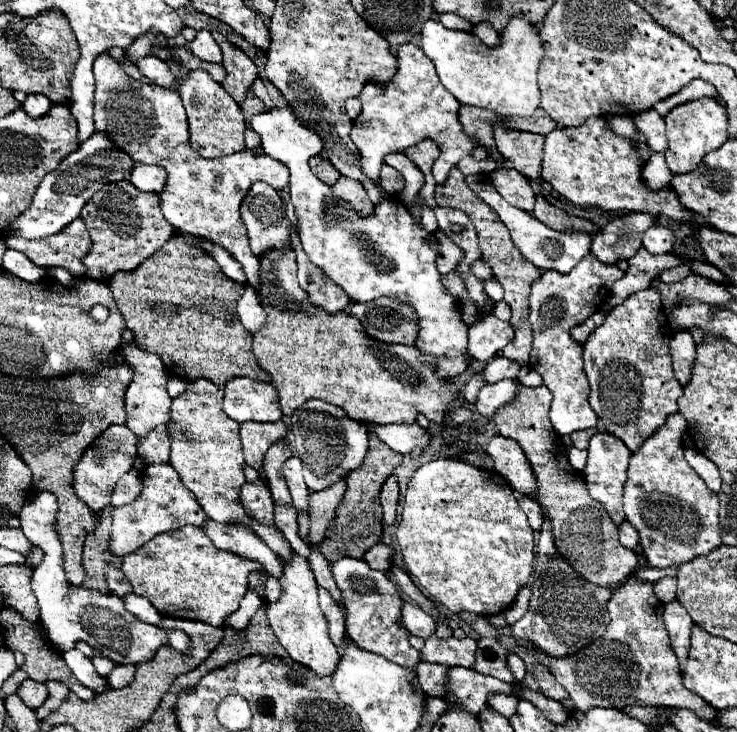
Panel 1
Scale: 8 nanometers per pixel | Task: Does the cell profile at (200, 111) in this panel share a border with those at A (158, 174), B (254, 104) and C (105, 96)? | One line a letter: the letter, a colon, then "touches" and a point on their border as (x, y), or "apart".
A: apart
B: touches (243, 115)
C: touches (188, 135)

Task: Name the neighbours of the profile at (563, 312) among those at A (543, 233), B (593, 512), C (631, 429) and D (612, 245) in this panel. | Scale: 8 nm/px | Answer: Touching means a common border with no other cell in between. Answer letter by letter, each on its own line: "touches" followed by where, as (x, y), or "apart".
A: touches (570, 270)
B: touches (550, 410)
C: touches (588, 384)
D: touches (601, 261)

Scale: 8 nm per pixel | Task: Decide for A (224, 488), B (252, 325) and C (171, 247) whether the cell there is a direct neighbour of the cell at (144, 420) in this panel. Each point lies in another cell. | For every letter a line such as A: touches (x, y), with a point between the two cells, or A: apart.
A: touches (169, 412)
B: apart
C: touches (148, 351)

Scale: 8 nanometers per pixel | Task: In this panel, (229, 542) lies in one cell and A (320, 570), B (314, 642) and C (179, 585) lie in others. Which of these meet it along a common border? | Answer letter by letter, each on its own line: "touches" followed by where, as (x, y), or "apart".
A: apart
B: touches (282, 570)
C: touches (231, 551)

